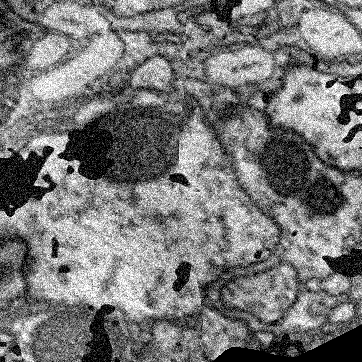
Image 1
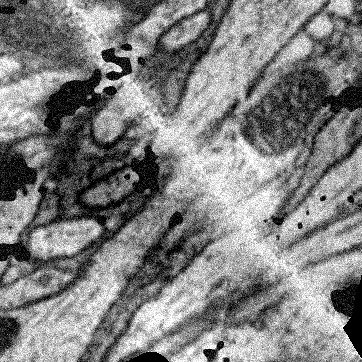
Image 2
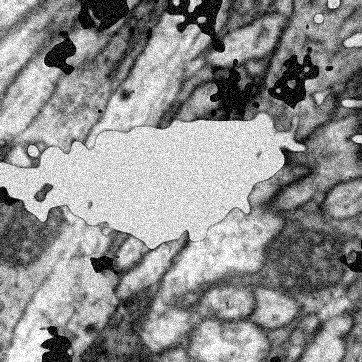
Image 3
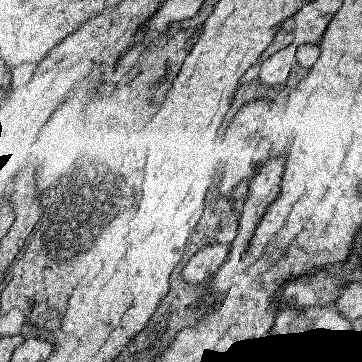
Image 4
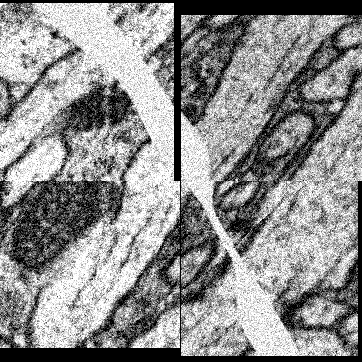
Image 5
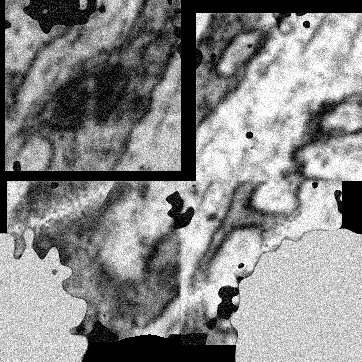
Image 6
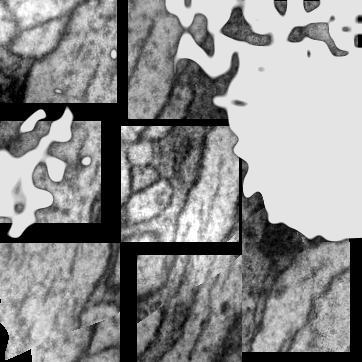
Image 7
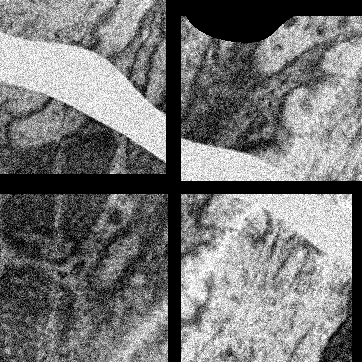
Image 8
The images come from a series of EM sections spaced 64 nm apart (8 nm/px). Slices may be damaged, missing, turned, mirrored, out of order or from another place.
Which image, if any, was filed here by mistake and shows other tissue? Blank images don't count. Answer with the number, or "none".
1

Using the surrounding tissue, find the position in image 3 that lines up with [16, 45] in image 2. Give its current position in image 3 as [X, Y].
[313, 231]

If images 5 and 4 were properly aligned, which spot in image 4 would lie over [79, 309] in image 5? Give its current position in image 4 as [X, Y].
[114, 307]

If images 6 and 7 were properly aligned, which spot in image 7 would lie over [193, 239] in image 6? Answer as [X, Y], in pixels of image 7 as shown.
[198, 274]

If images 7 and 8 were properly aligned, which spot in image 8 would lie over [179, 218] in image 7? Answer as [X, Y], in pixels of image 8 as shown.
[161, 240]

